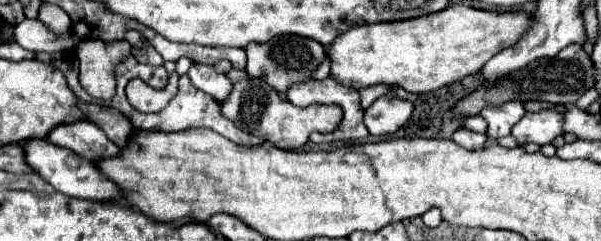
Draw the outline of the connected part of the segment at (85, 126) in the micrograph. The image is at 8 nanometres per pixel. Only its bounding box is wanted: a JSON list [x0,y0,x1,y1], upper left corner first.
[49,119,119,161]

